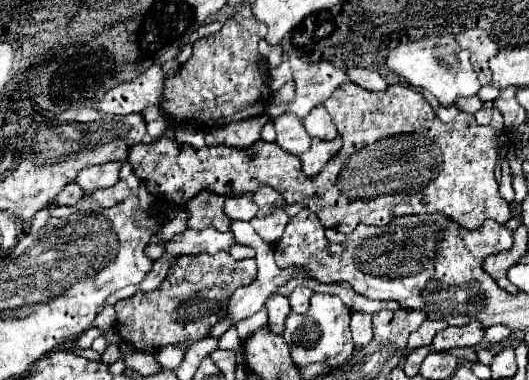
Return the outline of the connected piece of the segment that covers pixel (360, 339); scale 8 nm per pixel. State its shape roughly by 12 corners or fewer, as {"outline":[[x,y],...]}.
{"outline":[[352,315],[350,327],[356,347],[372,337],[372,315]]}

